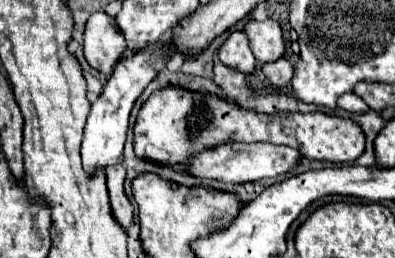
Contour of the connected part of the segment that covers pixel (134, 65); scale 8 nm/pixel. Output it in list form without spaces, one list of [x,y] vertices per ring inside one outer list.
[[[152,44],[144,48],[140,54],[134,58],[122,58],[112,76],[108,78],[108,84],[104,86],[102,94],[98,100],[92,104],[86,130],[84,130],[84,142],[82,142],[82,166],[88,176],[94,176],[96,170],[104,170],[112,164],[116,164],[122,156],[124,142],[126,142],[126,132],[128,132],[128,120],[130,120],[130,110],[136,102],[136,98],[142,94],[142,90],[156,78],[158,70],[156,66],[168,58],[170,46],[166,44]]]

